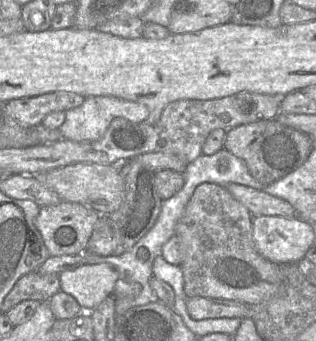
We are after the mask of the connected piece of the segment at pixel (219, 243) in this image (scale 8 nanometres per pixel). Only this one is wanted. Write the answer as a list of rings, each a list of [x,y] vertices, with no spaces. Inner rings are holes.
[[[213,183],[196,187],[175,227],[187,298],[234,300],[252,306],[277,292],[281,282],[280,266],[257,252],[252,221],[249,210],[225,187]]]

